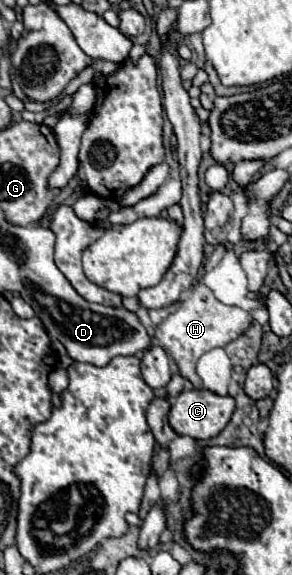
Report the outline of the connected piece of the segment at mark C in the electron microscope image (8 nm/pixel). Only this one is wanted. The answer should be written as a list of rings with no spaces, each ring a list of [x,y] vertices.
[[[183,391],[171,399],[169,425],[177,435],[193,439],[215,437],[231,419],[235,403],[229,395],[221,397],[211,391]]]

